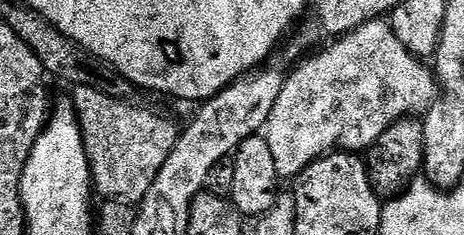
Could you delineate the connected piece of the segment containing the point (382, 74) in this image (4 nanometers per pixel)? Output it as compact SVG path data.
M378 19L364 23L363 26L357 27L355 30L343 34L338 39L332 40L326 47L320 48L314 55L308 56L302 63L296 64L295 69L286 74L286 81L281 87L281 93L277 96L277 101L273 104L273 111L269 114L267 126L265 128L265 136L269 143L269 155L273 159L273 167L275 173L280 179L287 177L295 177L299 179L306 174L307 169L314 161L340 151L350 155L359 155L371 148L373 143L377 143L377 139L381 139L381 135L391 125L397 124L404 119L415 119L427 112L427 108L435 101L437 96L437 82L433 76L432 70L427 69L426 64L420 63L416 58L404 49L403 44L399 42L395 33L391 30L390 24L386 20Z

